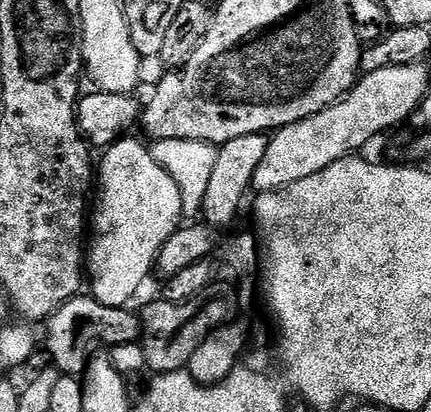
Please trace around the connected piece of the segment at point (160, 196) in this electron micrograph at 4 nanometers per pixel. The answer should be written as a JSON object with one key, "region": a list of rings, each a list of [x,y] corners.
{"region":[[[121,137],[103,152],[104,160],[98,163],[98,190],[96,195],[96,224],[90,227],[90,242],[86,247],[86,279],[90,284],[92,282],[91,298],[97,299],[102,305],[110,305],[111,307],[128,307],[131,299],[140,291],[140,286],[148,279],[148,274],[153,274],[156,266],[156,255],[162,249],[162,245],[166,245],[166,241],[182,226],[183,215],[186,215],[186,209],[182,205],[182,193],[178,189],[178,185],[174,181],[174,177],[170,177],[170,173],[166,169],[162,169],[162,165],[158,165],[158,161],[154,161],[151,150],[147,146],[143,147],[138,140],[133,137]]]}

